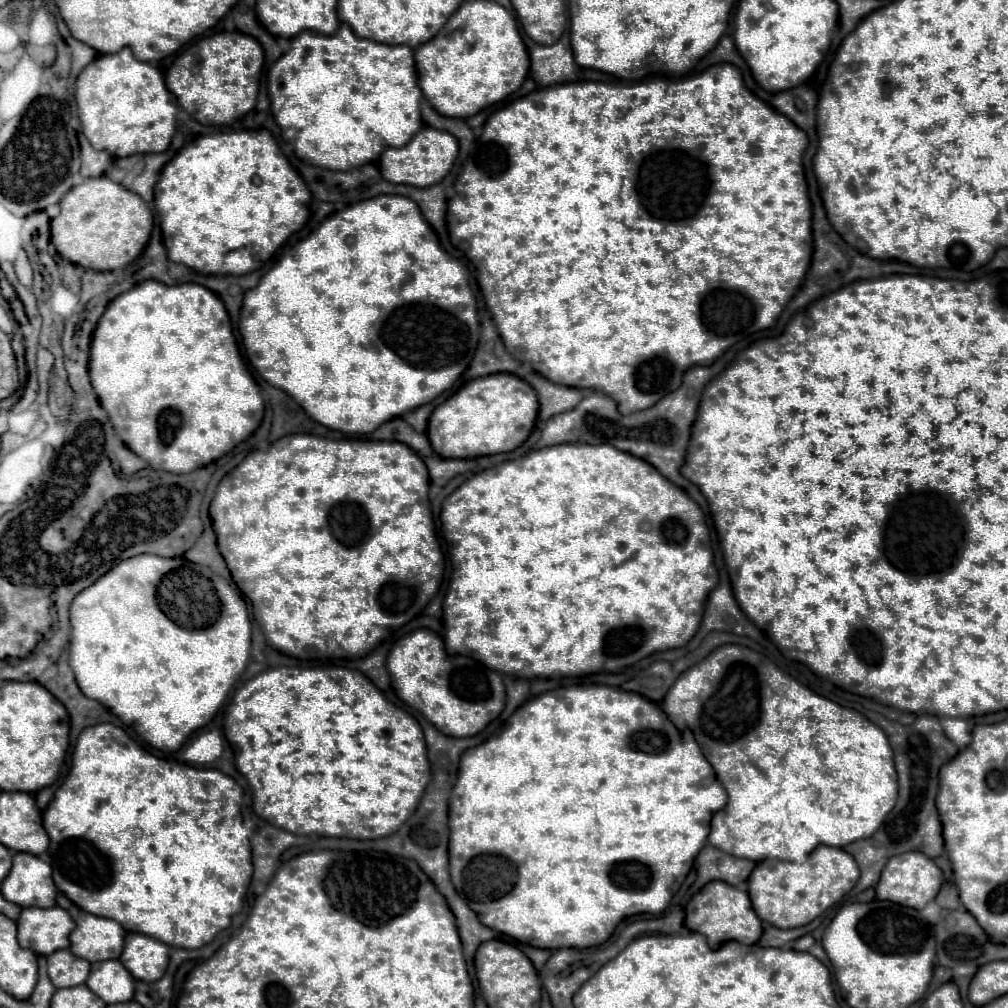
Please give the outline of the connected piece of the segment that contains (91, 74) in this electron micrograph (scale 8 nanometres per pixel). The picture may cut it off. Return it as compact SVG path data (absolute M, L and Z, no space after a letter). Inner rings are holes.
M123 48L117 54L97 56L77 76L75 98L77 98L77 106L79 106L79 118L83 124L83 132L95 150L107 150L111 156L117 156L117 158L167 150L171 136L175 132L177 100L167 90L161 70L157 70L155 66L151 66L147 62L135 60L135 56L129 48Z

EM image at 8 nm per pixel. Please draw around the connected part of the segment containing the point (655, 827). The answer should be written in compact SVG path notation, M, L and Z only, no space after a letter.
M605 684L559 687L519 706L498 734L461 756L459 778L449 798L449 872L455 890L471 904L479 920L523 944L535 948L589 948L603 944L617 924L633 914L661 914L679 890L693 860L705 846L711 818L727 804L727 792L703 756L691 730L679 730L667 714L645 696Z

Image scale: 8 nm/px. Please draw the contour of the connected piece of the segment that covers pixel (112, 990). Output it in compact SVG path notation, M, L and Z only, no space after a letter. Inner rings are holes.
M107 960L91 966L91 976L85 982L105 1004L133 1000L135 980L119 960Z

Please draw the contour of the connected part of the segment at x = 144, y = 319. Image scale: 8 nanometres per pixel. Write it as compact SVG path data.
M145 280L141 284L137 284L135 288L131 288L129 292L117 296L111 306L107 308L107 312L101 316L95 332L93 332L93 342L91 342L91 358L89 358L89 376L91 376L91 384L103 404L103 408L107 410L117 434L121 436L121 440L135 452L139 454L143 460L149 462L151 468L155 470L165 470L165 472L173 472L173 474L185 474L191 470L197 470L201 466L211 464L213 460L221 458L223 454L231 452L235 448L235 444L243 442L245 438L249 438L255 428L261 424L263 420L263 398L259 392L259 386L253 378L253 374L249 372L249 368L245 366L237 340L233 336L233 328L229 322L229 314L225 310L223 300L211 292L209 288L201 286L201 284L177 284L177 286L167 286L163 282L157 280Z

